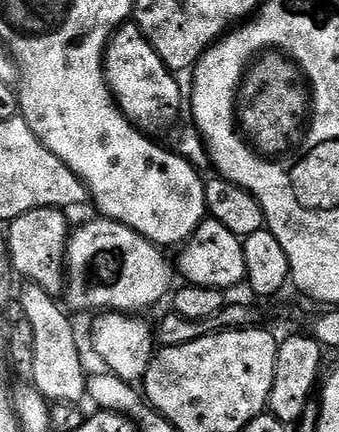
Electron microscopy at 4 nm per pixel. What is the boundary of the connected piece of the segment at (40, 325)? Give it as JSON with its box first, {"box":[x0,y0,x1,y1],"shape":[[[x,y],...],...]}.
{"box":[19,284,87,404],"shape":[[[24,284],[24,289],[19,293],[21,295],[21,315],[23,319],[30,323],[31,332],[34,333],[34,373],[31,380],[32,386],[36,387],[37,392],[50,404],[80,404],[87,395],[87,370],[85,371],[85,363],[81,360],[81,347],[77,344],[77,331],[73,328],[73,323],[68,319],[66,308],[54,296],[42,289],[41,286],[33,284]]]}

